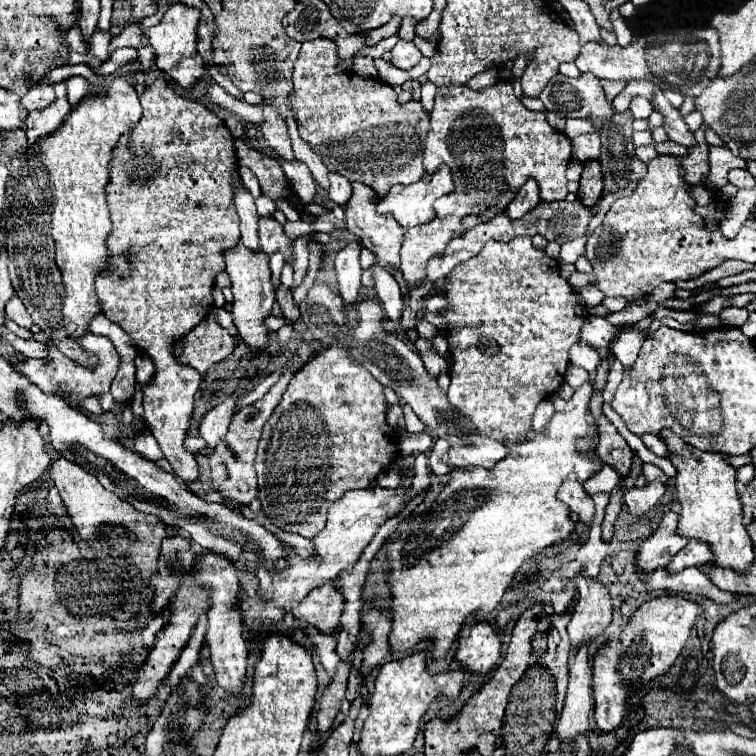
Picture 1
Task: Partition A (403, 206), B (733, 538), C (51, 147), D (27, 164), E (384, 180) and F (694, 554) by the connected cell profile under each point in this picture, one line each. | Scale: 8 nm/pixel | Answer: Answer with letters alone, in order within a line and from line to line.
A
B
C D
E
F

